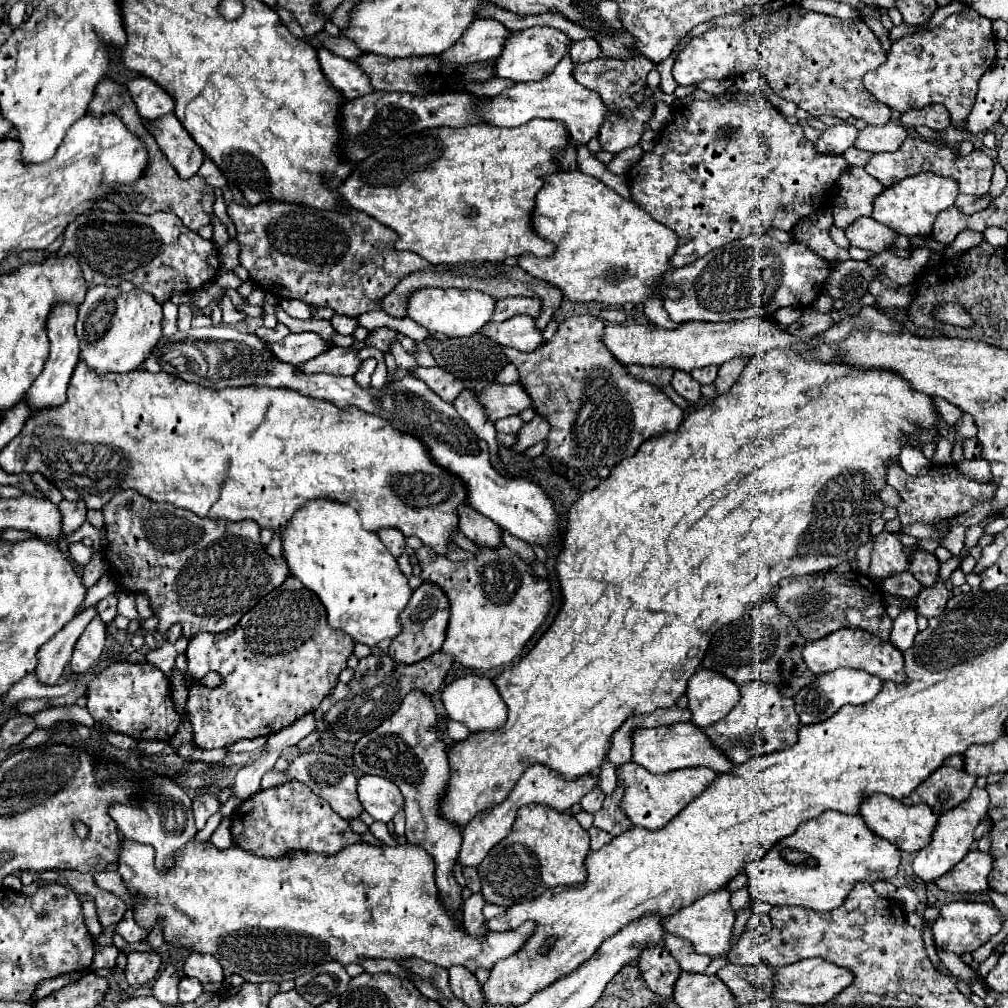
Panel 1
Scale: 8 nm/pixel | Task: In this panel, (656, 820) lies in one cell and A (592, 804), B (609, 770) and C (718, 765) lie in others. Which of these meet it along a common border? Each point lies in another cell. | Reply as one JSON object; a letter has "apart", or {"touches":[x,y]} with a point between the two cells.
{"A":"apart","B":{"touches":[617,775]},"C":{"touches":[673,769]}}

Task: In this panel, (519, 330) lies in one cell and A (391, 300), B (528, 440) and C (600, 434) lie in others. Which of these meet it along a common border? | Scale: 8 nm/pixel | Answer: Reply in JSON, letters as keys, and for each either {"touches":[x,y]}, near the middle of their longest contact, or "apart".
{"A":{"touches":[536,325]},"B":"apart","C":{"touches":[525,351]}}

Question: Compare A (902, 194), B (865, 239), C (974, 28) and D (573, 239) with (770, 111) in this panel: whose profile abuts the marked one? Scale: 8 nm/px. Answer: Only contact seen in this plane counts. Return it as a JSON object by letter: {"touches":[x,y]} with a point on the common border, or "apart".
{"A":"apart","B":"apart","C":"apart","D":{"touches":[661,224]}}

